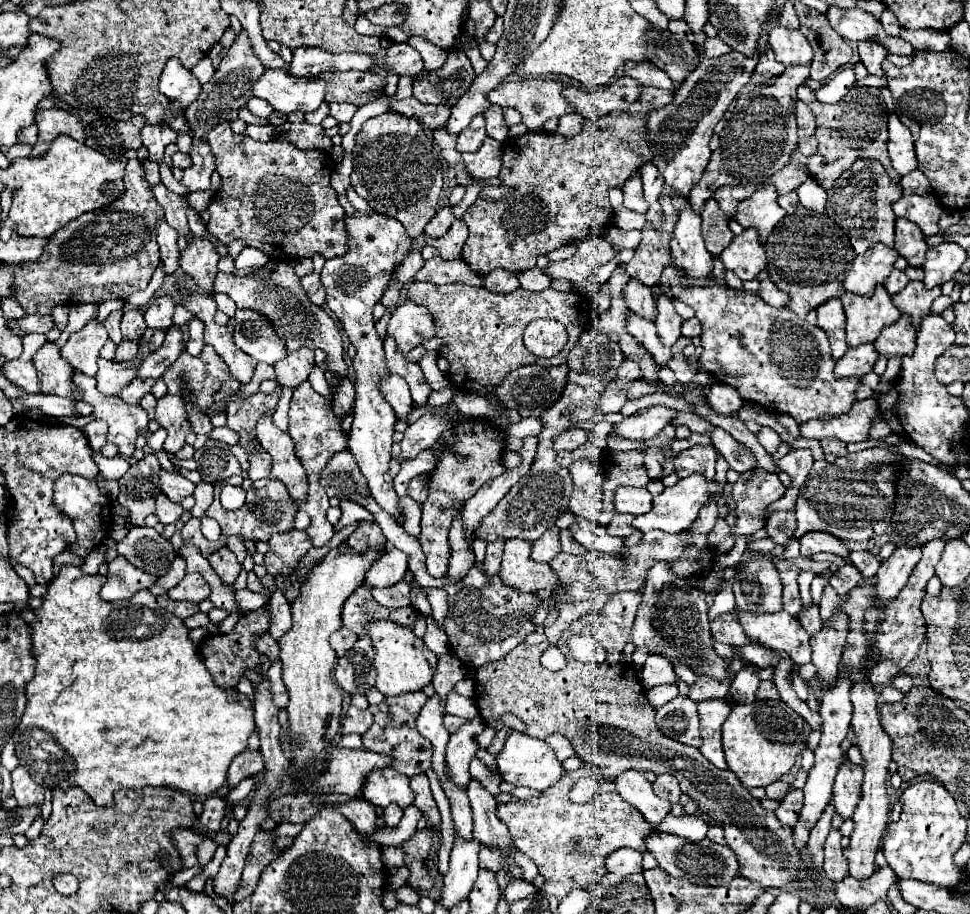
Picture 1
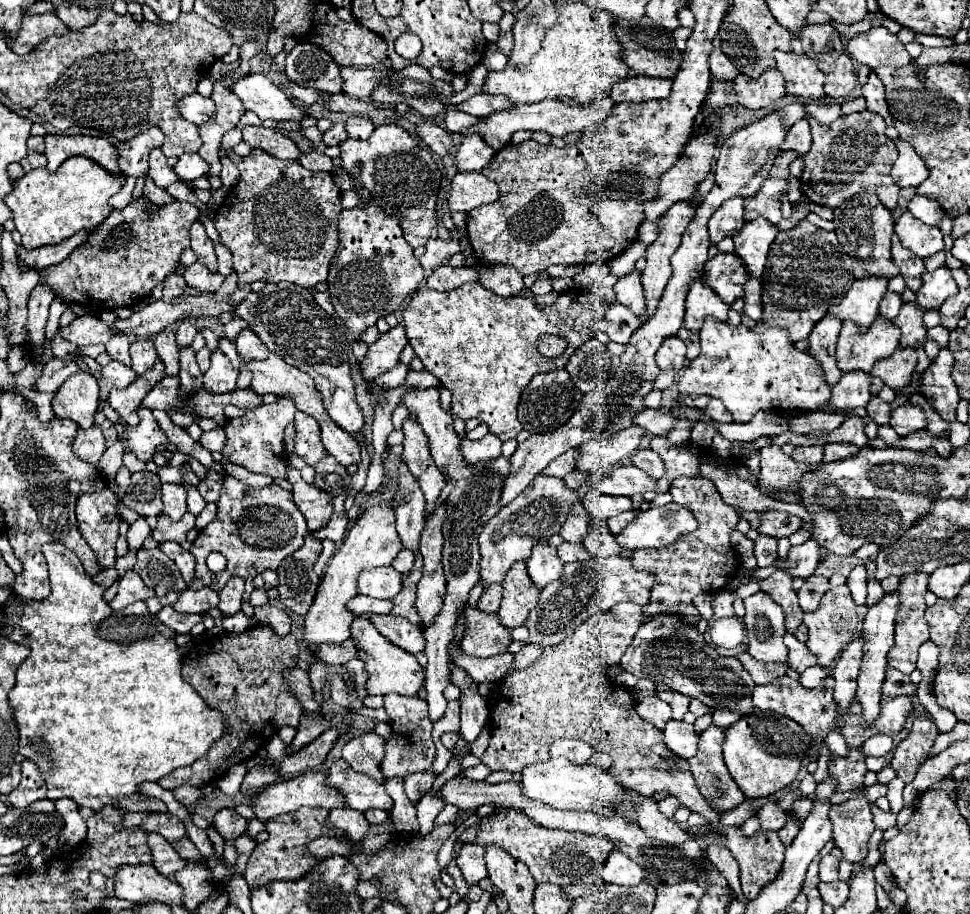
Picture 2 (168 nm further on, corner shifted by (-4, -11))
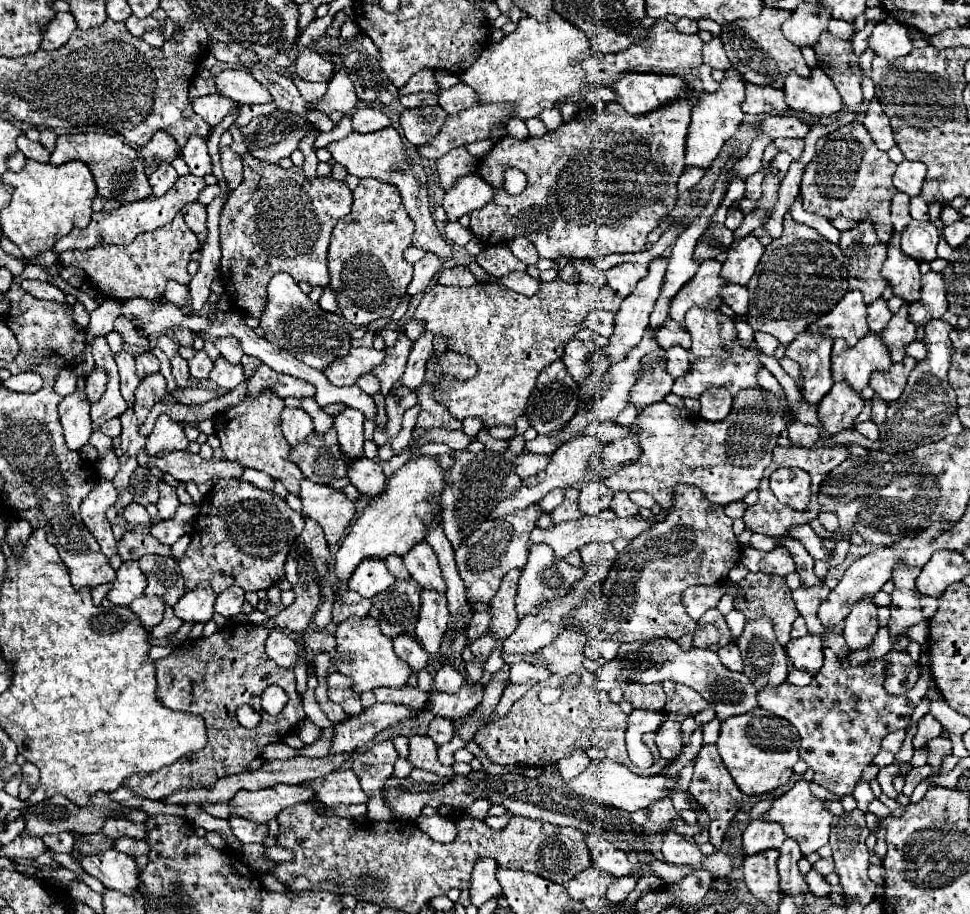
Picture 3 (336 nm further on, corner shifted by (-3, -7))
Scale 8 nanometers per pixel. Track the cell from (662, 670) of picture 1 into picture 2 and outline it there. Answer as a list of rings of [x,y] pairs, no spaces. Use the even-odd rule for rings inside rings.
[[[658,685],[656,697],[660,697],[660,699],[666,701],[666,703],[670,703],[670,707],[672,707],[672,717],[674,717],[674,719],[682,719],[684,713],[688,711],[690,699],[688,699],[686,695],[682,695],[682,693],[678,693],[678,691],[668,689],[666,685]]]

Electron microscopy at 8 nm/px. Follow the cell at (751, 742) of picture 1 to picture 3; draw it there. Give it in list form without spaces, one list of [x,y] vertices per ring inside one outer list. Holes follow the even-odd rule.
[[[755,709],[721,721],[717,751],[737,787],[745,795],[761,795],[785,785],[793,775],[793,765],[799,761],[797,739],[797,729],[789,721],[777,719],[777,715],[769,715],[763,709]]]

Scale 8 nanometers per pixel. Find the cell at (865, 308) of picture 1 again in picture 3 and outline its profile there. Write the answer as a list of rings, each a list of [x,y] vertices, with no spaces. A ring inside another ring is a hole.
[[[869,333],[855,347],[845,347],[841,339],[833,341],[831,377],[833,383],[845,381],[853,391],[861,393],[869,385],[873,371],[889,371],[891,359],[879,335]]]

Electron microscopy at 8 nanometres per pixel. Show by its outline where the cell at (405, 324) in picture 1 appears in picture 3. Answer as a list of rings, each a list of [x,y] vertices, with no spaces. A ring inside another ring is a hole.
[[[351,347],[345,357],[335,359],[331,365],[323,369],[325,377],[337,385],[353,385],[363,373],[369,373],[375,365],[379,365],[385,357],[385,351],[377,351],[373,347]]]

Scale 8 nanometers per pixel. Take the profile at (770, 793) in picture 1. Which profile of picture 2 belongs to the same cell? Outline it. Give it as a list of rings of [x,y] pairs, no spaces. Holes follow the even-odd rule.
[[[768,801],[760,811],[758,811],[758,817],[760,817],[760,829],[762,831],[778,831],[784,827],[786,823],[786,811],[782,811],[778,807],[778,801]]]

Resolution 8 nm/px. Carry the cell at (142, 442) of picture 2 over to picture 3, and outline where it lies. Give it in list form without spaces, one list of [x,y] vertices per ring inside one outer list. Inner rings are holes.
[[[159,415],[155,429],[147,437],[145,449],[149,455],[157,455],[161,451],[175,451],[175,449],[187,449],[189,439],[185,437],[185,431],[179,423],[171,421],[167,415]]]

